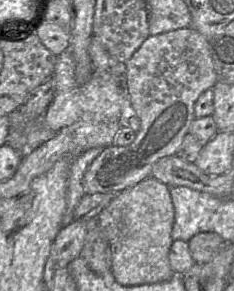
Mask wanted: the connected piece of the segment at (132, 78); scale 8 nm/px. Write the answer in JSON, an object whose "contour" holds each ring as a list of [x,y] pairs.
{"contour":[[[181,28],[157,35],[149,35],[125,63],[130,104],[141,121],[135,139],[128,146],[111,145],[93,160],[85,172],[83,187],[86,194],[114,193],[132,187],[152,177],[154,164],[165,156],[176,155],[191,122],[195,119],[194,105],[198,97],[217,83],[209,40],[192,28]]]}

